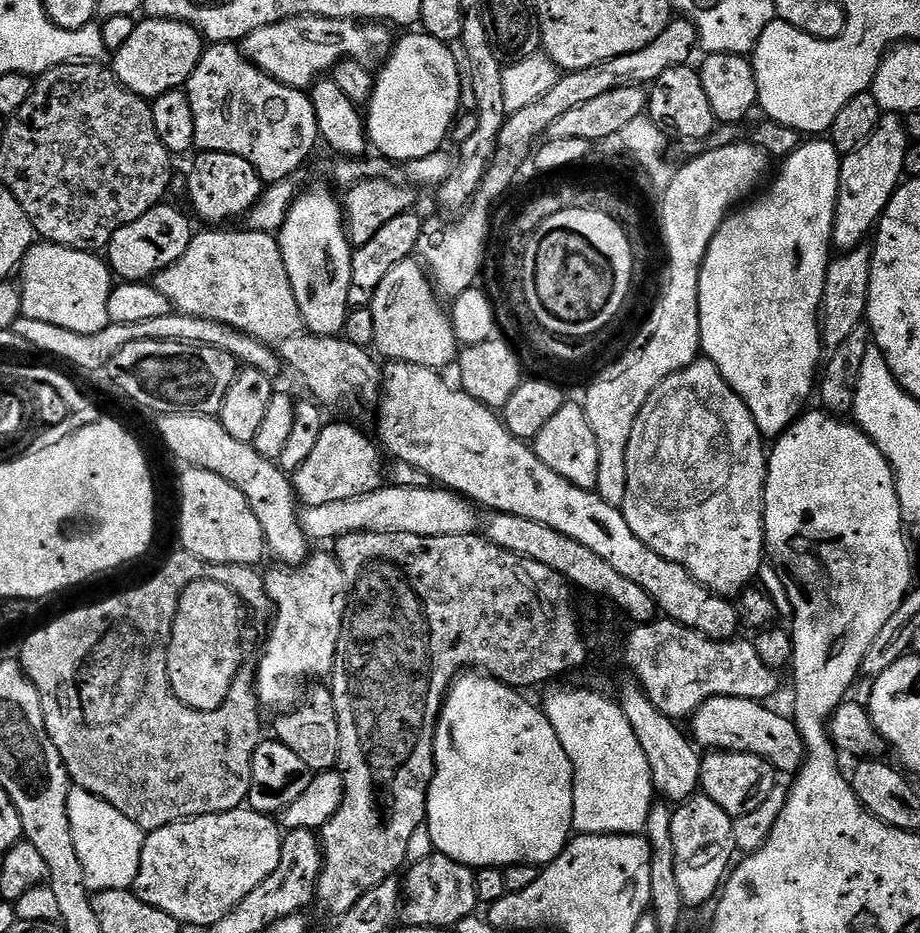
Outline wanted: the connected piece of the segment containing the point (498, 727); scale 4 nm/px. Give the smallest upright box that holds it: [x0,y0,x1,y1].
[426,674,574,870]

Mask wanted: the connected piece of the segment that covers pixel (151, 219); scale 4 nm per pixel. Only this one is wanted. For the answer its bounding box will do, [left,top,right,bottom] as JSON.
[106,202,194,282]

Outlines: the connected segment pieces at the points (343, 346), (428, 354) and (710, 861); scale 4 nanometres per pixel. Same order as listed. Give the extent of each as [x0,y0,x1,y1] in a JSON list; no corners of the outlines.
[[278,334,383,405],[370,258,462,370],[672,794,736,909]]

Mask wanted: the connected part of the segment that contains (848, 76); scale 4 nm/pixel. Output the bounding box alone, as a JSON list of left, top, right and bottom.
[750,20,870,134]

